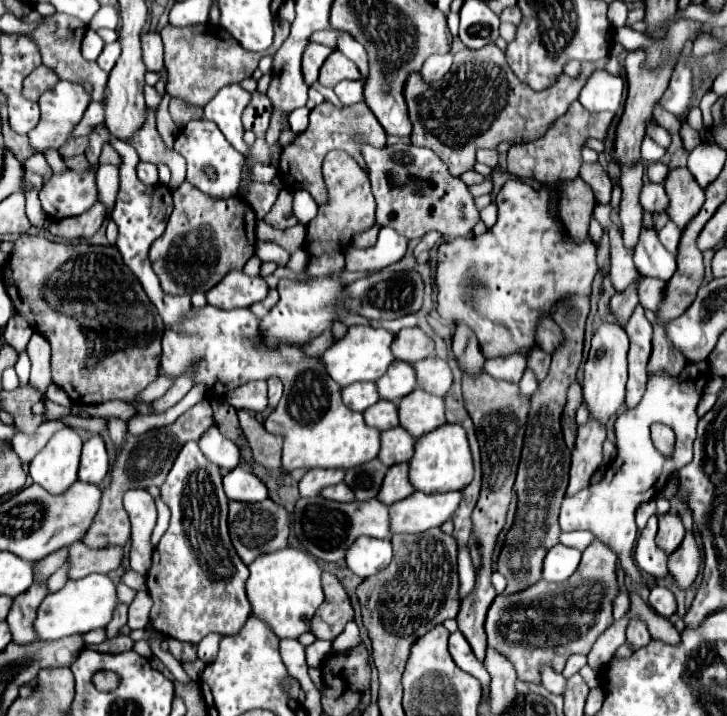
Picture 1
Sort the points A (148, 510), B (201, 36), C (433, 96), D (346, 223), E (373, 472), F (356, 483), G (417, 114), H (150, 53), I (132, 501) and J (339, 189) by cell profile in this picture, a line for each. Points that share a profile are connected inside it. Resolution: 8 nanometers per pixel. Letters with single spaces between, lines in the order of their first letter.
A I
B
C G
D J
E F
H

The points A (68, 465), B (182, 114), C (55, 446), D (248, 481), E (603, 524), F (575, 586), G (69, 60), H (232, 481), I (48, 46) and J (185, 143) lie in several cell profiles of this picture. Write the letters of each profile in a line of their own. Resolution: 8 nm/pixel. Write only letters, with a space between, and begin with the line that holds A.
A C
B
D H
E
F
G I
J

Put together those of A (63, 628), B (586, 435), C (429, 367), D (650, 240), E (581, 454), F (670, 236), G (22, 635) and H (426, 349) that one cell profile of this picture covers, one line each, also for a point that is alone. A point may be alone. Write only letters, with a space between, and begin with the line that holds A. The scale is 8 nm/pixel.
A
B E
C
D
F
G
H

